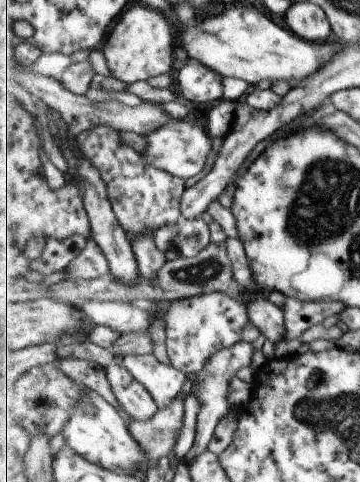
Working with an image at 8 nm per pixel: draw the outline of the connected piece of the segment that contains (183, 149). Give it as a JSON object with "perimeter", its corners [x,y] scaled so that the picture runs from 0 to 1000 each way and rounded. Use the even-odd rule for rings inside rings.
{"perimeter":[[[478,245],[472,253],[417,274],[406,284],[408,303],[403,315],[392,320],[417,342],[506,371],[544,367],[567,355],[572,330],[583,322],[589,284],[561,259],[539,259],[531,249]]]}

